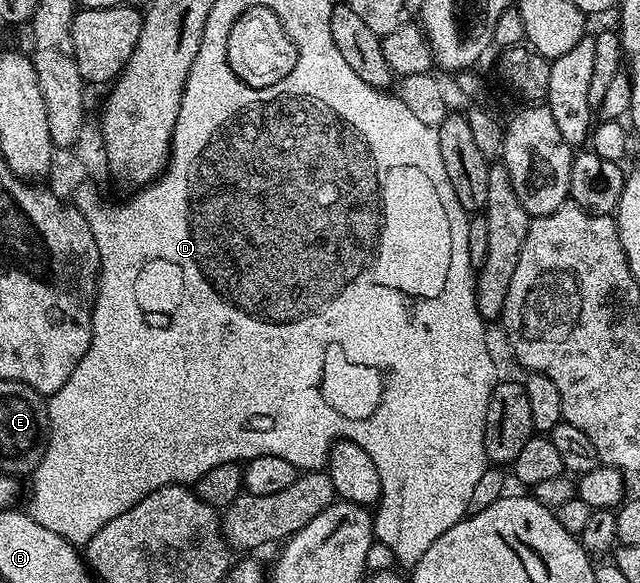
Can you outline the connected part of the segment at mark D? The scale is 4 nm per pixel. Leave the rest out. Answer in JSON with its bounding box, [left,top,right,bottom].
[28,34,500,564]

